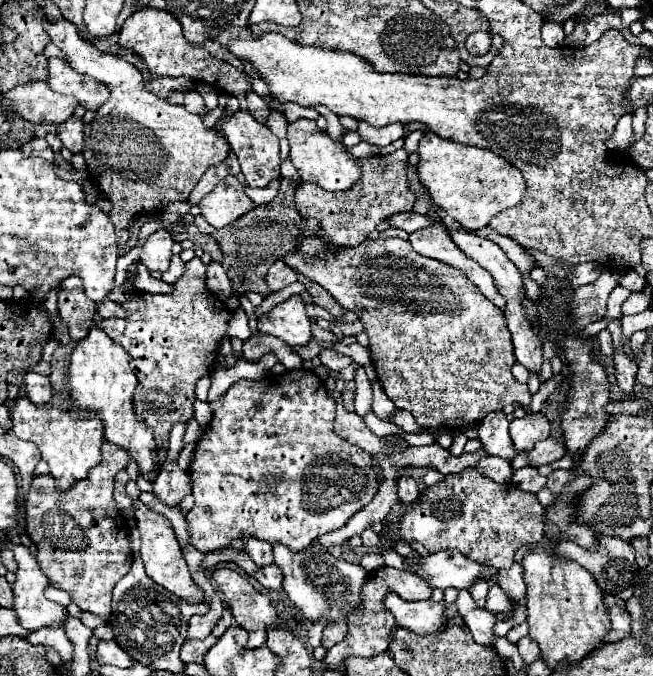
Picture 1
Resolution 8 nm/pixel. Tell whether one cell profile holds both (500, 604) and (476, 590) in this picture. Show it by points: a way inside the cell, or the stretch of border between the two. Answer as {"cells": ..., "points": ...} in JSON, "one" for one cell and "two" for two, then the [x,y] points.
{"cells":"two","points":[[485,607],[491,583]]}

